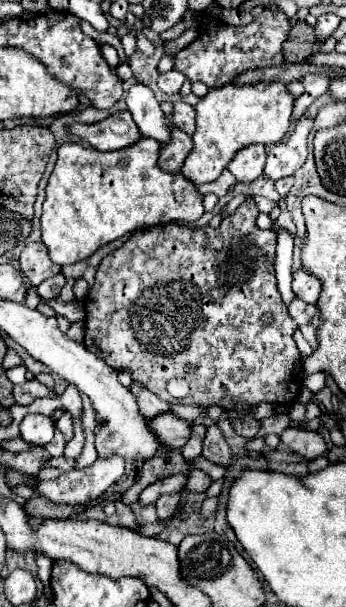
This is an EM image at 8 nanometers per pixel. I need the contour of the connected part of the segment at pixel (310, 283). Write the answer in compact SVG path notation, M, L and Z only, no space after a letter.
M304 267L300 269L292 269L292 289L296 293L296 297L304 299L306 303L316 303L320 297L320 281L316 279L316 275L312 277L310 271L306 271Z

